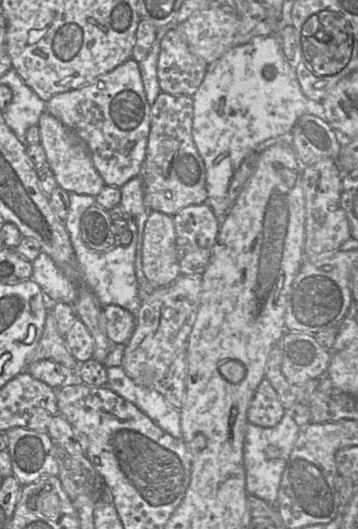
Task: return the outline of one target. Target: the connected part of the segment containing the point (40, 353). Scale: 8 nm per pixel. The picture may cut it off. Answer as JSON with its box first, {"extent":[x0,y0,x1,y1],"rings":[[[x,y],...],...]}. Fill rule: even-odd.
{"extent":[30,312,79,370],"rings":[[[48,312],[42,337],[30,359],[30,364],[40,360],[52,360],[69,370],[77,370],[79,362],[69,351],[65,337],[60,334],[52,312]]]}

